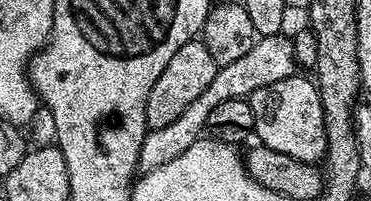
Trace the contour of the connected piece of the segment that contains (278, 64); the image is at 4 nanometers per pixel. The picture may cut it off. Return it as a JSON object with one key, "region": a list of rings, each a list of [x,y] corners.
{"region":[[[261,36],[243,58],[219,65],[210,86],[206,86],[206,90],[202,90],[202,94],[198,94],[198,98],[194,98],[194,102],[190,102],[190,106],[186,106],[186,110],[182,110],[182,114],[178,114],[178,118],[170,122],[170,126],[151,129],[144,135],[139,171],[153,172],[158,170],[158,166],[166,166],[166,162],[174,162],[178,154],[186,154],[186,150],[190,150],[190,146],[194,146],[194,142],[198,142],[205,135],[210,110],[214,110],[218,102],[243,100],[251,96],[254,90],[270,86],[270,82],[282,82],[282,78],[297,75],[296,52],[285,36]]]}

